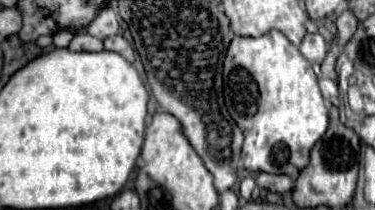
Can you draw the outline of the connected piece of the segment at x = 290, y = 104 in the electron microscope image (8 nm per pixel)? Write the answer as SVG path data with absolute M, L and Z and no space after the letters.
M271 30L259 38L241 38L235 36L227 48L223 62L223 96L225 106L237 126L243 130L243 166L249 172L269 172L269 174L287 174L297 178L299 170L309 164L309 150L325 134L329 124L331 101L338 98L338 80L318 79L311 68L311 62L293 46L279 30Z

